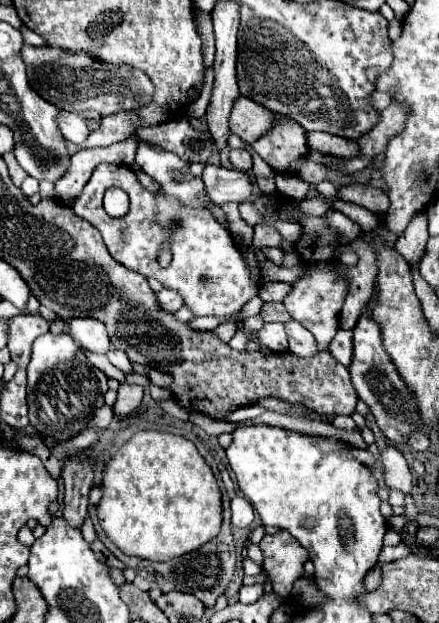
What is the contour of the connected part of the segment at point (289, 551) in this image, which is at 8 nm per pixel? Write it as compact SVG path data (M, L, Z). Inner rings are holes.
M287 530L267 534L259 546L265 556L263 570L271 580L273 592L279 598L287 598L293 582L303 574L303 564L309 558L307 550Z

